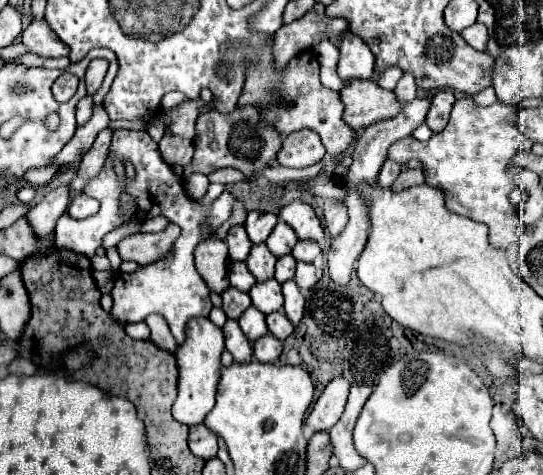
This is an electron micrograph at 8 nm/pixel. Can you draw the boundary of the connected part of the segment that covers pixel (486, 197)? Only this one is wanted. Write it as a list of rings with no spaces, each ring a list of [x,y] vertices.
[[[466,96],[454,102],[450,120],[442,132],[432,134],[428,142],[418,142],[416,138],[406,136],[394,142],[388,152],[388,158],[396,160],[398,164],[418,160],[422,164],[426,184],[444,192],[446,208],[450,208],[454,214],[486,224],[490,230],[490,244],[502,250],[512,248],[524,232],[520,212],[514,210],[508,200],[514,184],[506,174],[506,166],[526,140],[516,126],[504,124],[504,118],[512,114],[518,114],[518,110],[500,102],[480,108],[470,96]]]

